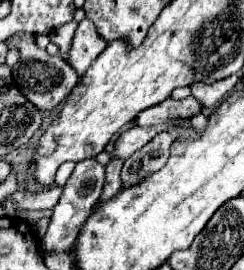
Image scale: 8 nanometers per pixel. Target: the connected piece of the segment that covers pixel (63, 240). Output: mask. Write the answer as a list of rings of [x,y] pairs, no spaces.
[[[86,159],[86,161],[76,163],[76,169],[72,171],[70,179],[64,185],[62,197],[60,197],[60,201],[54,207],[54,215],[50,217],[48,231],[46,231],[44,239],[42,239],[42,243],[44,243],[44,247],[48,251],[70,253],[70,249],[72,249],[72,245],[74,245],[74,241],[76,241],[82,225],[86,223],[86,219],[92,213],[92,207],[100,199],[102,187],[104,187],[104,167],[96,159]]]

